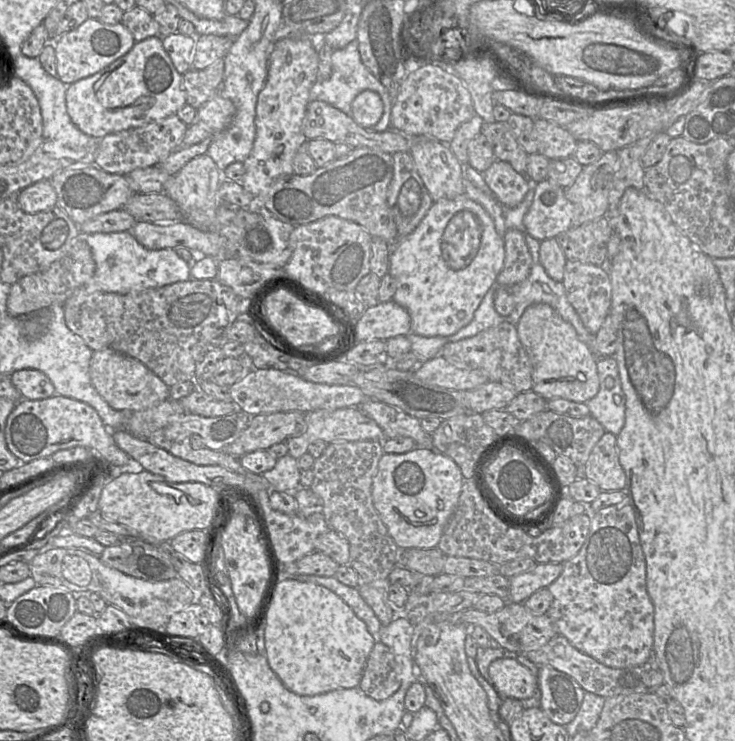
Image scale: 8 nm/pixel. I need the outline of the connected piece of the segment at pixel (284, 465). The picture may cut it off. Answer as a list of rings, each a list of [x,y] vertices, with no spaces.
[[[290,454],[279,458],[273,469],[262,474],[271,490],[294,493],[300,487],[298,460]]]

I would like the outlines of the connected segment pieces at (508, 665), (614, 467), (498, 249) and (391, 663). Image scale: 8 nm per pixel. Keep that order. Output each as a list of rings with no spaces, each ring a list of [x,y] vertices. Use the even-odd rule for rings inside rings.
[[[496,659],[489,665],[488,673],[498,694],[511,699],[530,698],[538,689],[538,677],[516,659]]]
[[[605,432],[593,447],[585,464],[585,472],[586,478],[601,491],[624,489],[626,474],[618,458],[617,436]]]
[[[465,194],[459,195],[454,199],[440,199],[433,202],[413,232],[398,239],[395,243],[389,244],[391,245],[391,254],[389,256],[388,273],[395,279],[397,287],[392,300],[408,312],[411,318],[411,332],[421,336],[450,336],[468,325],[472,321],[474,313],[486,293],[496,283],[497,277],[502,271],[505,262],[504,238],[497,233],[494,222],[486,210]]]
[[[377,641],[370,652],[359,684],[369,697],[383,701],[400,687],[399,666],[390,648]]]

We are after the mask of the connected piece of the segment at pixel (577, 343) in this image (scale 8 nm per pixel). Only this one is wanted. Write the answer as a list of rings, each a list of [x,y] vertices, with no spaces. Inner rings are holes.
[[[545,303],[529,306],[517,327],[519,339],[532,365],[532,390],[544,399],[562,398],[585,403],[599,391],[597,358],[578,337],[575,328]]]

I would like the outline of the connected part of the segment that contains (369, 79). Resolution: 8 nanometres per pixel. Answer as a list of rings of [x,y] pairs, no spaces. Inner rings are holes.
[[[354,39],[342,49],[334,50],[331,57],[331,63],[332,63],[332,72],[328,79],[325,79],[322,82],[318,83],[318,71],[317,71],[317,85],[312,99],[317,99],[326,102],[332,105],[333,107],[337,108],[338,110],[342,111],[346,115],[352,117],[352,101],[354,100],[354,98],[364,90],[375,91],[381,97],[381,100],[383,102],[383,115],[379,120],[379,122],[369,130],[373,130],[375,132],[384,132],[390,129],[391,128],[390,113],[391,113],[392,103],[394,100],[390,98],[387,89],[382,85],[382,83],[377,78],[375,78],[375,76],[363,64],[358,49],[357,39]]]

